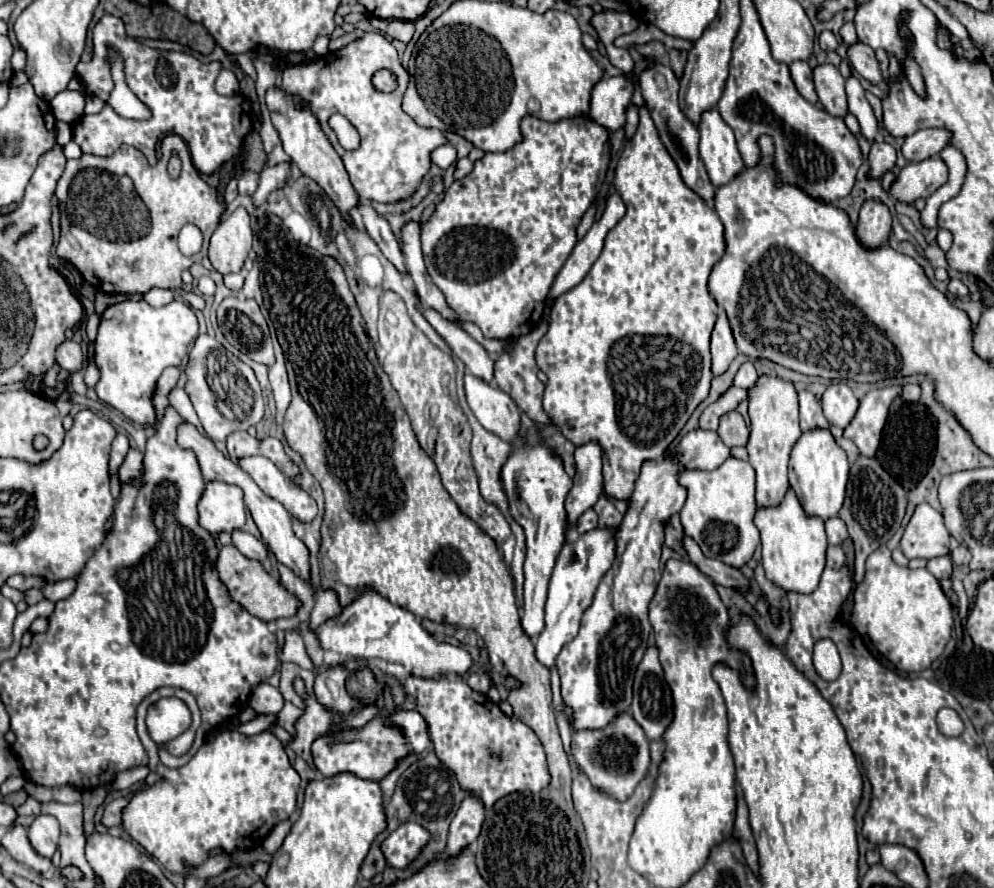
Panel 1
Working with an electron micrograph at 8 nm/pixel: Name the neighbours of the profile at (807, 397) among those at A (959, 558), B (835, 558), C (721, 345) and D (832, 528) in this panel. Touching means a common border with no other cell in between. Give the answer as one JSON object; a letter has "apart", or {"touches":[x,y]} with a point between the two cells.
{"A":"apart","B":"apart","C":"apart","D":"apart"}

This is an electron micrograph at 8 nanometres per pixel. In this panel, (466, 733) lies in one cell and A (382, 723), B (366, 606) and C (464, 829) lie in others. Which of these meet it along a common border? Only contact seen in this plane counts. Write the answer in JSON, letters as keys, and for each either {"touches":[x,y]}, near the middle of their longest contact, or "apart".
{"A":{"touches":[426,726]},"B":{"touches":[426,678]},"C":{"touches":[478,799]}}

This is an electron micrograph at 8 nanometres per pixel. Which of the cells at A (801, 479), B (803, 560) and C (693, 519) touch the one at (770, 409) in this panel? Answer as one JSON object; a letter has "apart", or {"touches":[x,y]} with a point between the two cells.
{"A":{"touches":[789,456]},"B":{"touches":[777,504]},"C":{"touches":[754,483]}}

